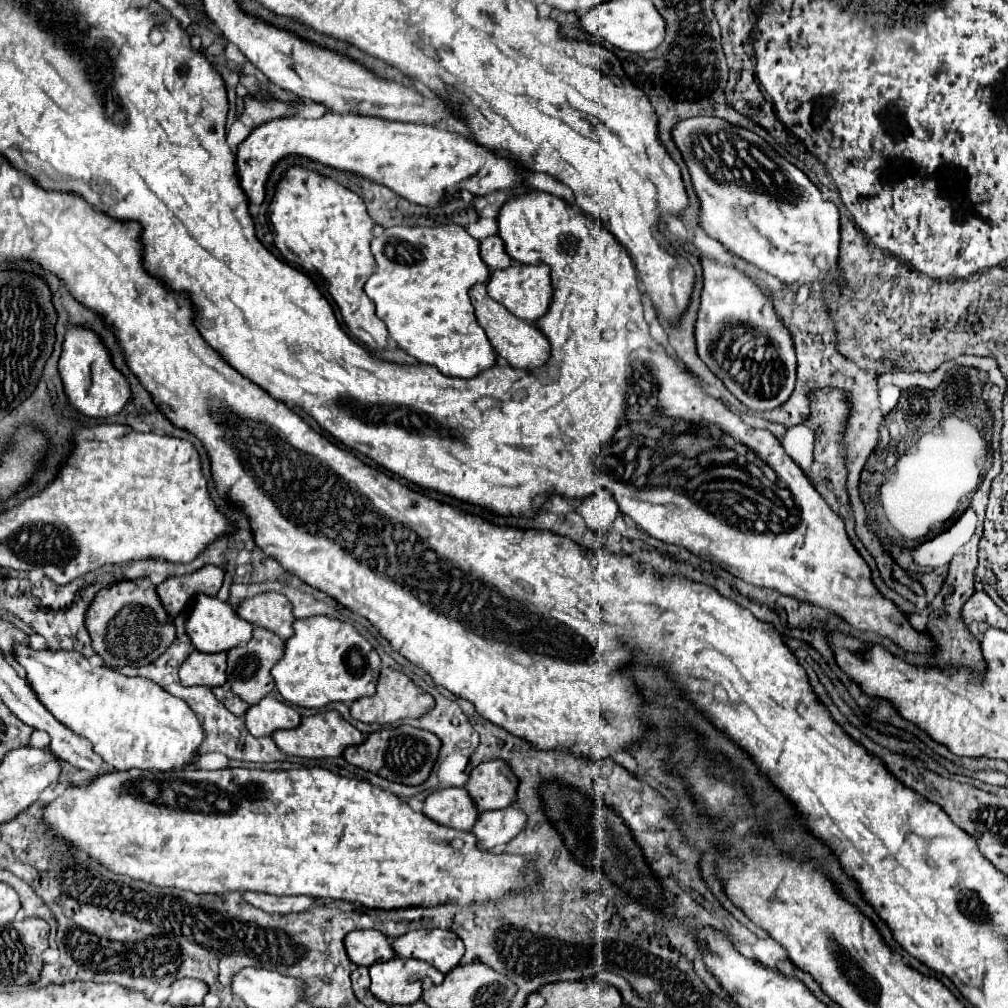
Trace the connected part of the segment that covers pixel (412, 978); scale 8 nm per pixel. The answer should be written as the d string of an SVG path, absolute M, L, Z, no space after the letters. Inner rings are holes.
M393 958L389 962L377 962L369 968L369 976L371 976L371 992L375 998L379 998L385 1004L415 1004L421 998L421 980L429 974L429 978L435 984L443 982L443 974L439 970L435 970L431 964L427 962L419 962L419 960L403 960L403 958Z

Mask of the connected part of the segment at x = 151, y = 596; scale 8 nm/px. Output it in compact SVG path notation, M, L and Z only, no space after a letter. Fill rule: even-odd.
M123 580L101 588L85 612L85 626L93 640L93 650L103 658L105 666L145 666L157 660L173 642L175 626L171 616L161 606L151 580Z

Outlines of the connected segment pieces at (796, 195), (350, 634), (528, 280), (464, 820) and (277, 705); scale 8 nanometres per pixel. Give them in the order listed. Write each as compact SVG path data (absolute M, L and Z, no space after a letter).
M695 116L675 124L671 138L679 148L693 188L699 198L699 226L729 252L763 272L779 278L783 284L807 284L821 290L827 278L837 276L839 254L839 210L835 204L821 198L817 186L783 156L779 156L769 142L747 128L733 126L721 118Z
M313 616L305 620L295 620L293 630L295 634L285 644L285 656L271 670L277 690L287 702L301 708L323 708L331 702L351 704L359 698L375 694L375 686L381 672L381 658L369 644L369 640L361 636L353 624L329 616Z
M519 264L519 266L509 266L505 270L495 270L493 276L489 278L487 292L493 300L503 304L511 314L525 322L535 322L539 316L543 316L551 304L551 276L549 276L549 266L547 264Z
M439 788L427 796L423 814L443 826L471 830L477 822L479 810L465 788Z
M265 696L259 704L247 710L245 722L249 732L261 738L261 736L271 736L275 730L297 728L301 724L301 716L293 706L273 696Z

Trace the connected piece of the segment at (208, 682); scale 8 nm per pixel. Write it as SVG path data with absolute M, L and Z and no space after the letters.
M193 652L183 666L179 668L179 678L181 684L185 686L223 686L227 682L227 654L203 654L203 652Z

